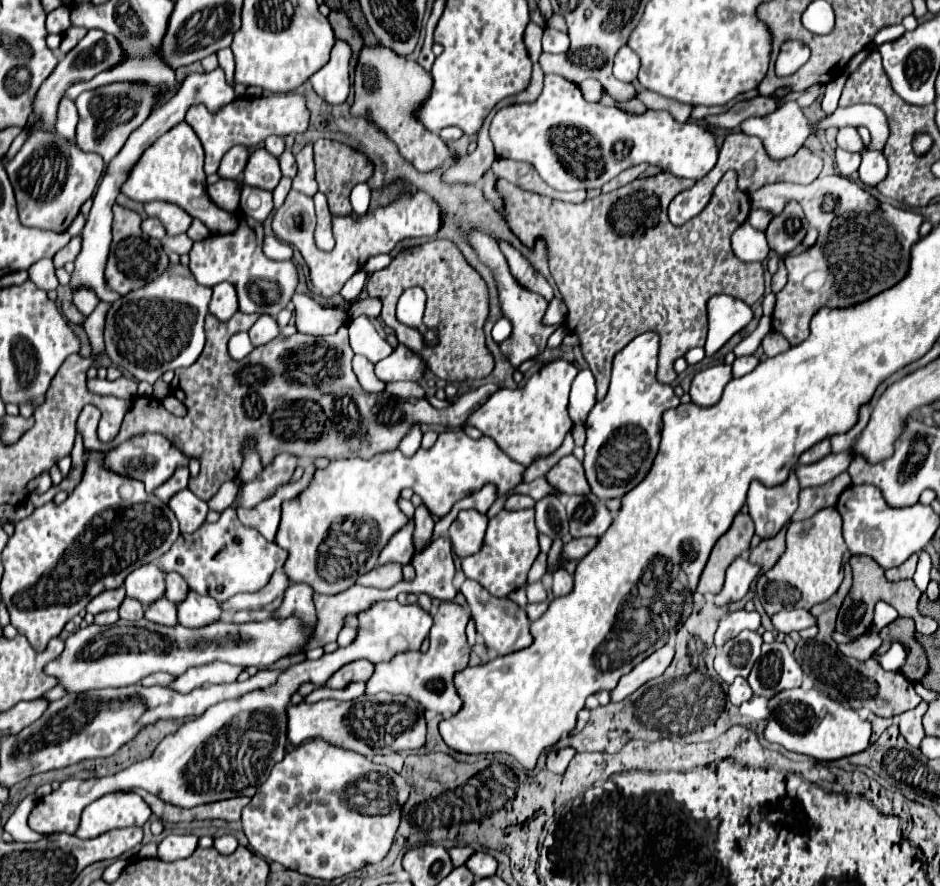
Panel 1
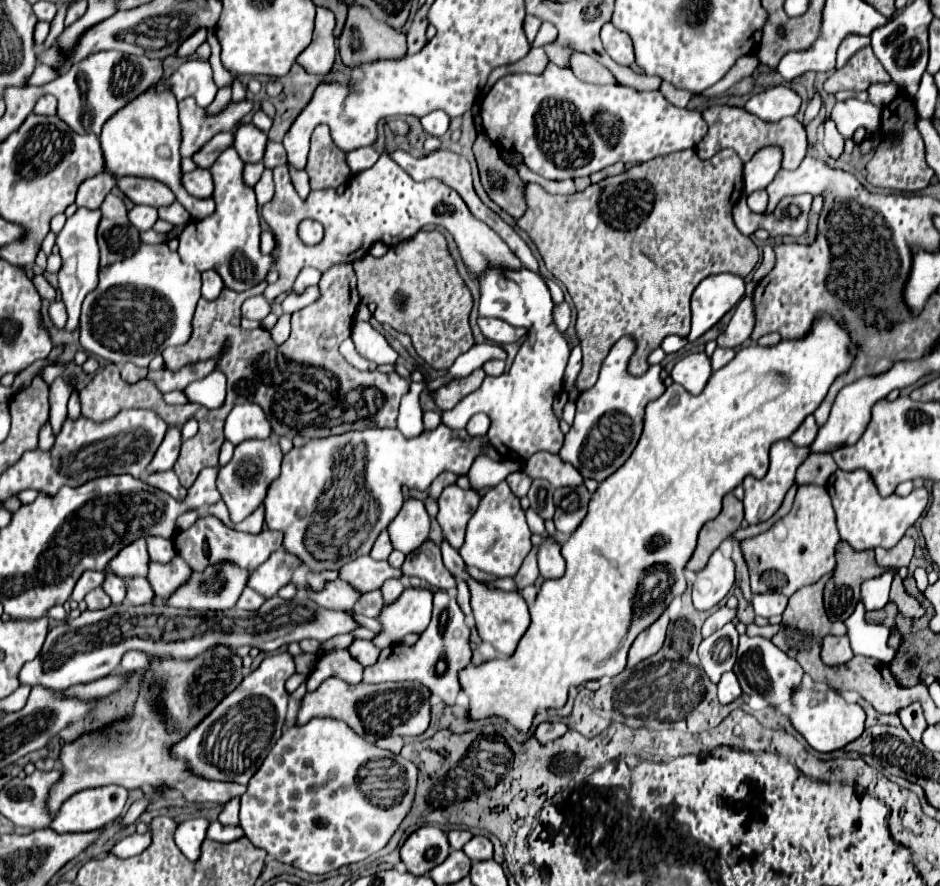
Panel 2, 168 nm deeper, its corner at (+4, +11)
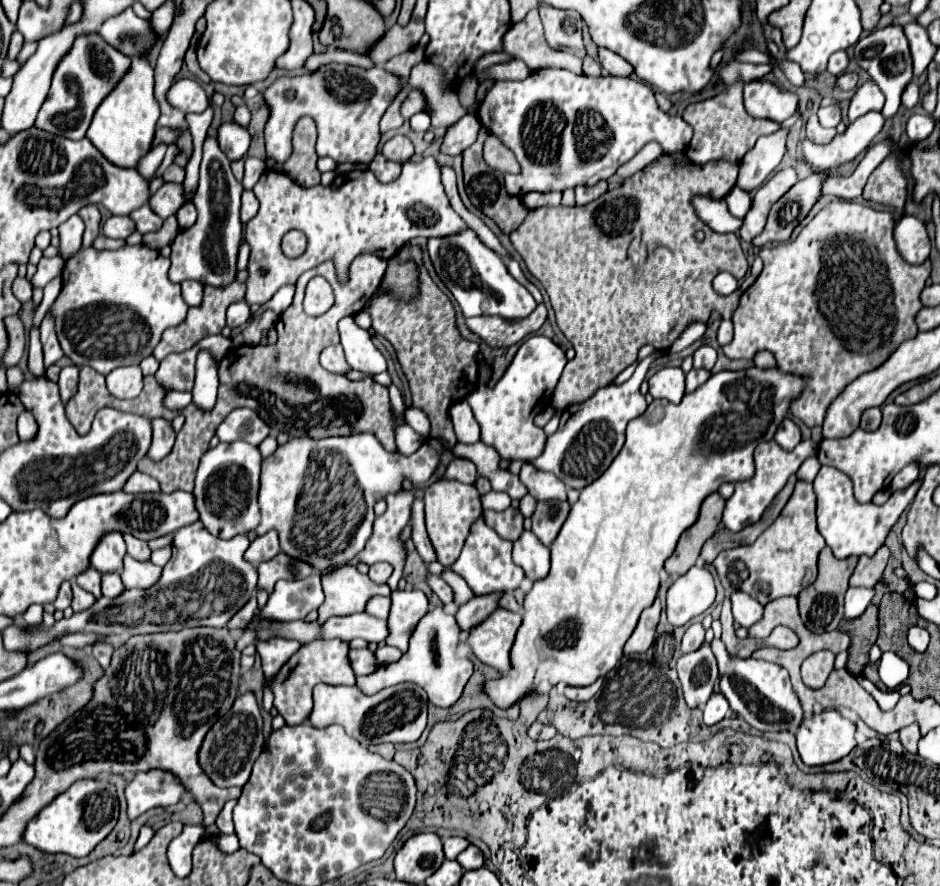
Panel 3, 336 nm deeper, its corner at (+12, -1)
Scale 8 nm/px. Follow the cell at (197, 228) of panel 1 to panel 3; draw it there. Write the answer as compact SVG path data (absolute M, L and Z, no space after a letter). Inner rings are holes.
M142 206L142 208L134 210L130 216L132 216L132 220L136 222L138 232L142 232L142 234L156 232L156 230L160 230L162 224L164 224L164 220L162 220L150 206Z

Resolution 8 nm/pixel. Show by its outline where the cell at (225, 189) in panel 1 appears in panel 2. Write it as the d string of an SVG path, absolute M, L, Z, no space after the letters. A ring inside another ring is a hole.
M196 168L194 172L188 172L182 176L182 186L188 194L196 198L210 198L212 196L212 176L208 170Z

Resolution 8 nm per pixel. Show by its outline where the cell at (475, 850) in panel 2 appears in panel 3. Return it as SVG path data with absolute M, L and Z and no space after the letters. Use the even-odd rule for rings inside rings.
M470 844L466 850L462 850L456 860L460 862L460 866L462 866L464 870L478 870L478 868L484 866L484 856L482 856L482 852L480 852L476 846L472 846L472 844Z

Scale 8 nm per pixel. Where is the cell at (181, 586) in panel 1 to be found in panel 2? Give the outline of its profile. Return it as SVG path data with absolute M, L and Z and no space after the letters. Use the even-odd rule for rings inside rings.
M160 536L146 538L146 544L148 544L148 554L156 562L170 562L172 560L172 554L176 552L174 546L166 538L160 538Z

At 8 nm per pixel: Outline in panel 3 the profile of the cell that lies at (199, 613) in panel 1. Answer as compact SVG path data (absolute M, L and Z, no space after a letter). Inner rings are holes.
M132 556L124 558L124 570L122 570L122 582L126 588L138 588L148 590L148 586L154 586L160 580L162 568L152 562L138 562Z

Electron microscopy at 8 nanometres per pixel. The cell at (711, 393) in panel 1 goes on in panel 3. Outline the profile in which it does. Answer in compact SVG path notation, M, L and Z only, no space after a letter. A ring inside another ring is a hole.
M662 368L648 380L648 384L654 398L666 398L674 404L678 404L686 394L686 374L682 368Z

